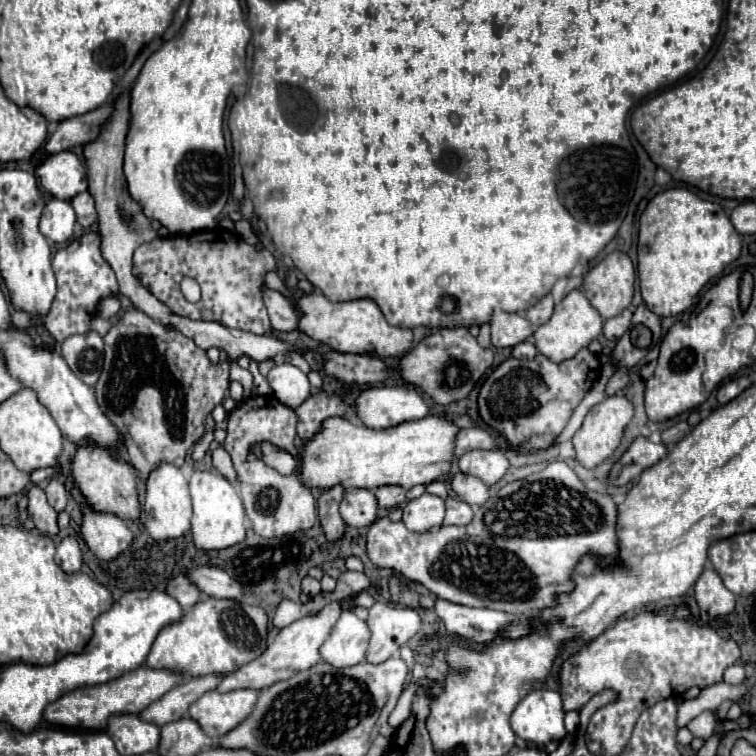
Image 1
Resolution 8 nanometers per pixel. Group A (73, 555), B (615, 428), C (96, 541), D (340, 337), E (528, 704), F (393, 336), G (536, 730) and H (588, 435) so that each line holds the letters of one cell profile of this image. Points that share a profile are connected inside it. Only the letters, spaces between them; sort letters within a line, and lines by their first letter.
A
B H
C
D F
E G

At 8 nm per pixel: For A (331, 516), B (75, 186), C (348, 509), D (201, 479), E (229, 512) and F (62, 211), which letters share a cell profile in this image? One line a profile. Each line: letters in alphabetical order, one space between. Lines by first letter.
A
B
C
D E
F

